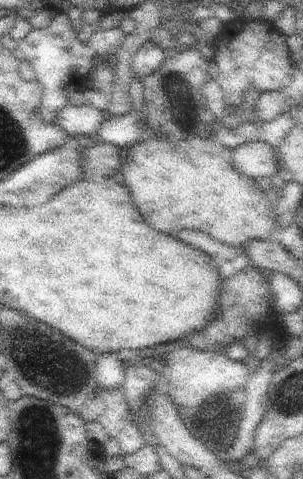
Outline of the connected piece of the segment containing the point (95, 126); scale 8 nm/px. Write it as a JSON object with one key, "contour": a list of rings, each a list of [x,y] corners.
{"contour":[[[69,102],[59,110],[55,126],[63,128],[69,136],[89,136],[97,140],[97,130],[103,128],[105,116],[99,104],[89,106],[71,106]]]}

